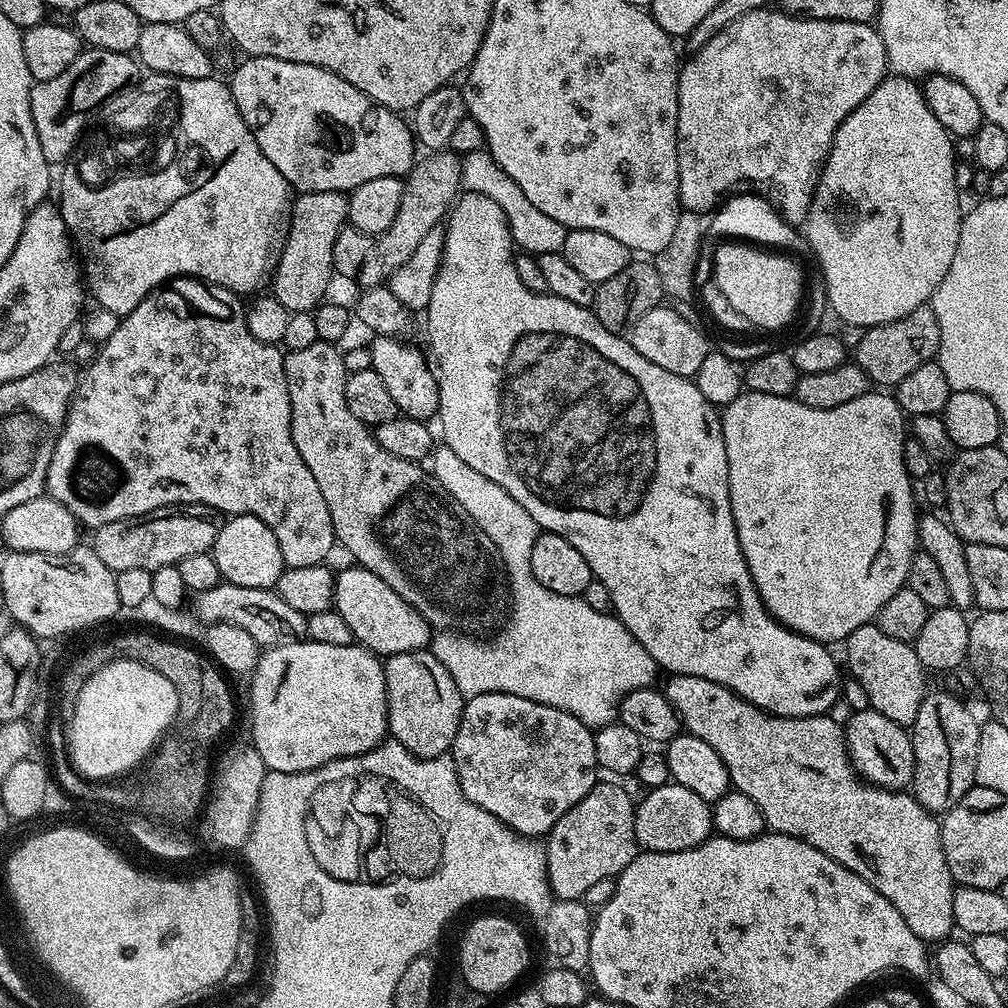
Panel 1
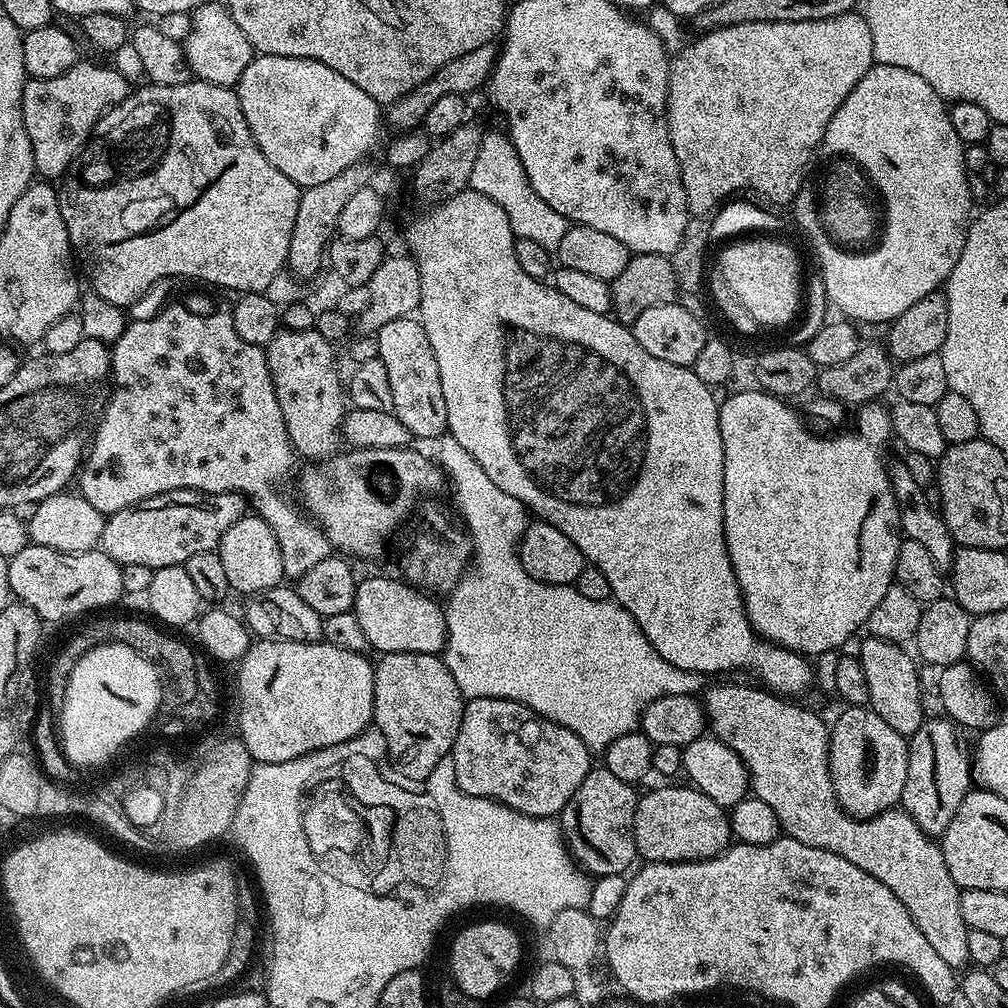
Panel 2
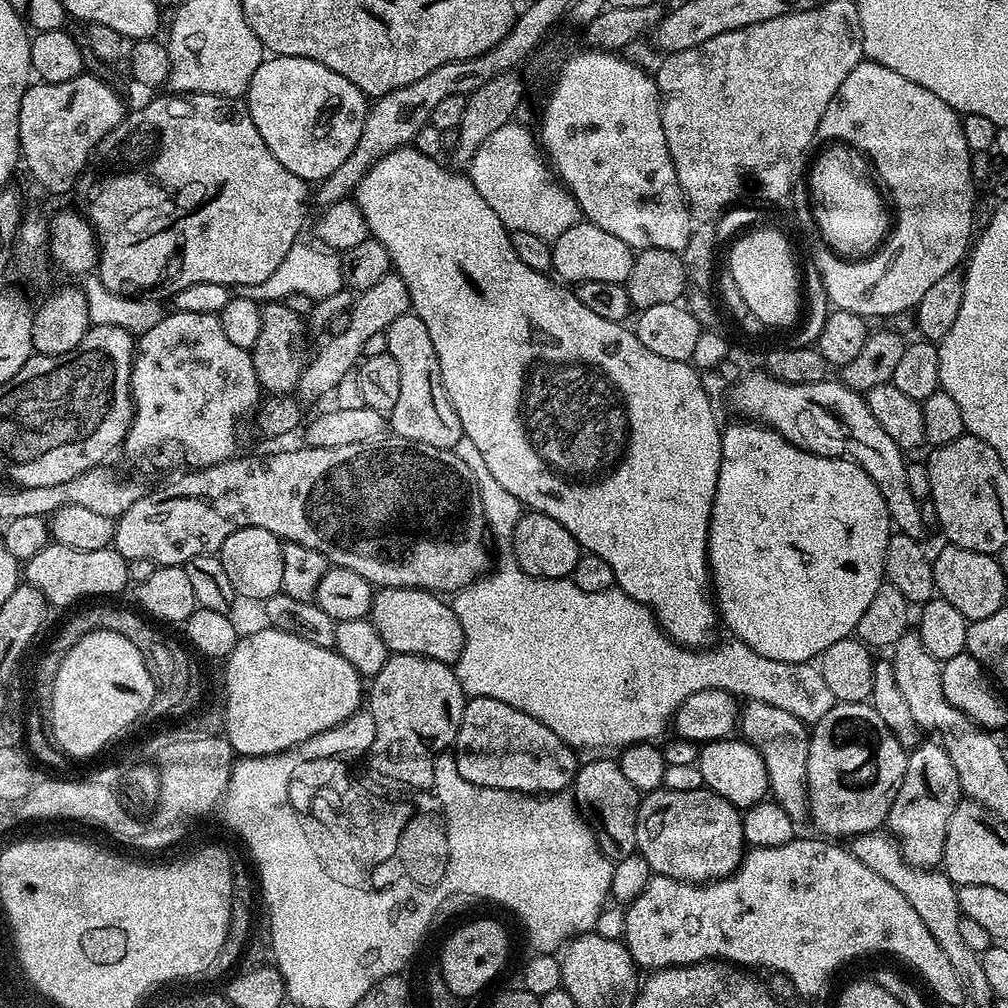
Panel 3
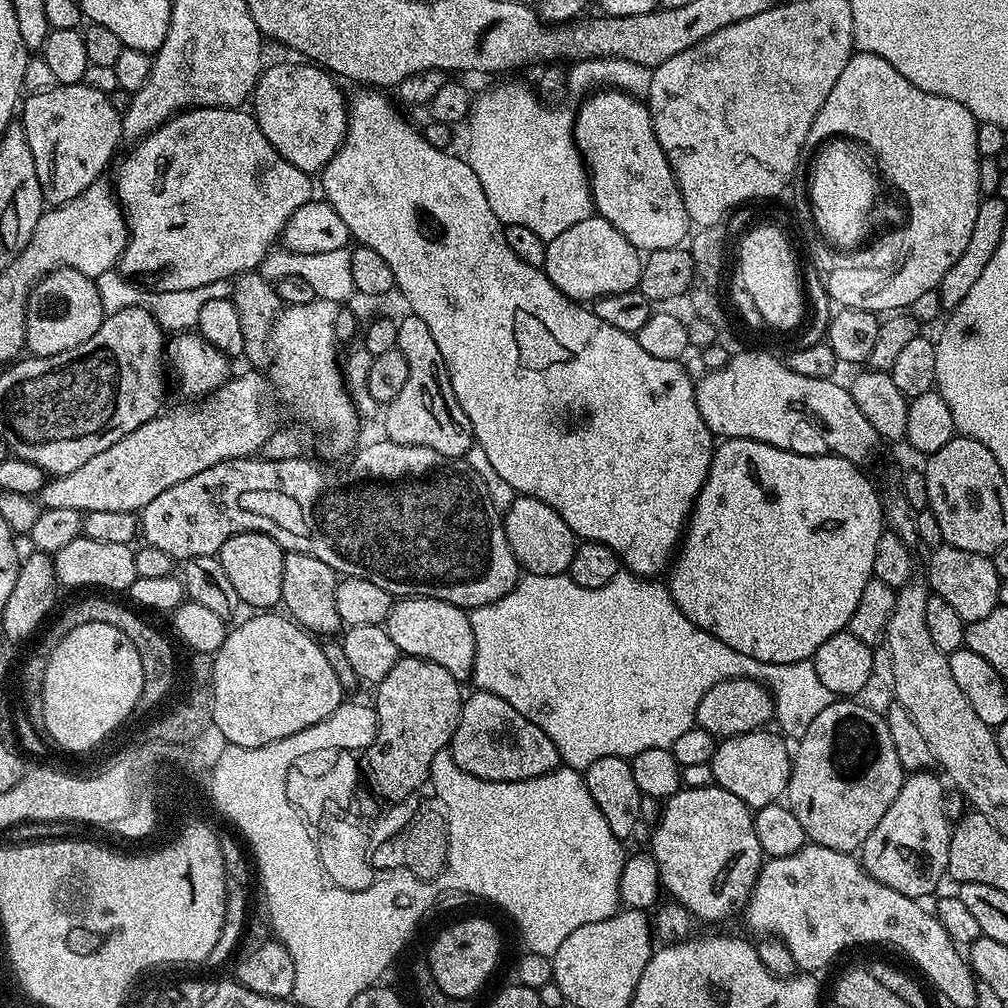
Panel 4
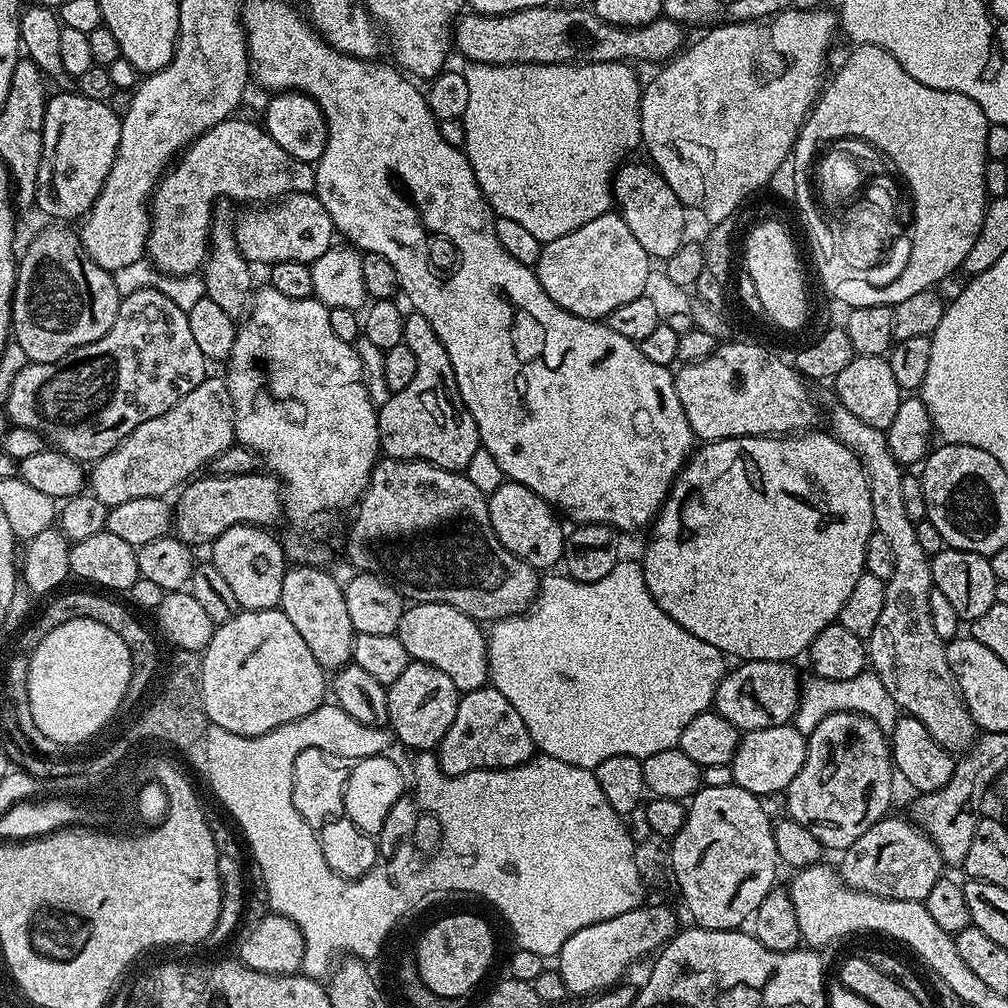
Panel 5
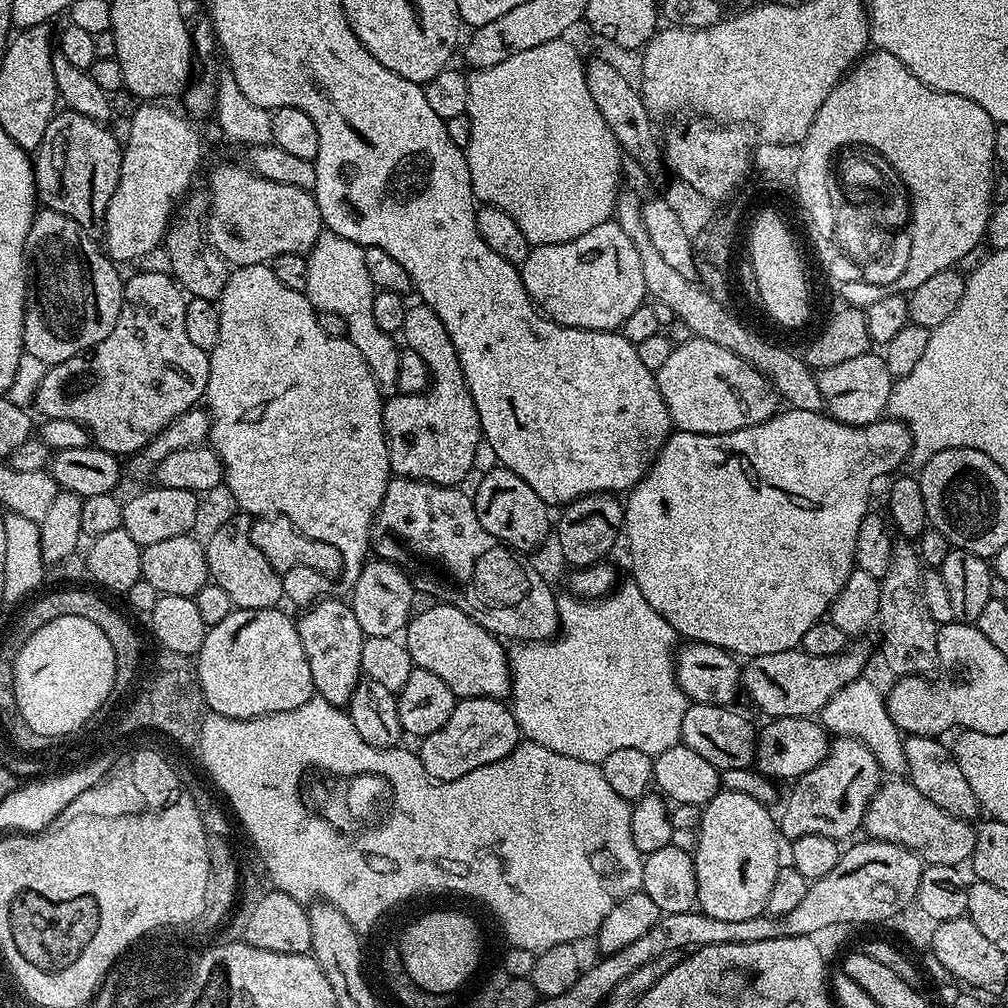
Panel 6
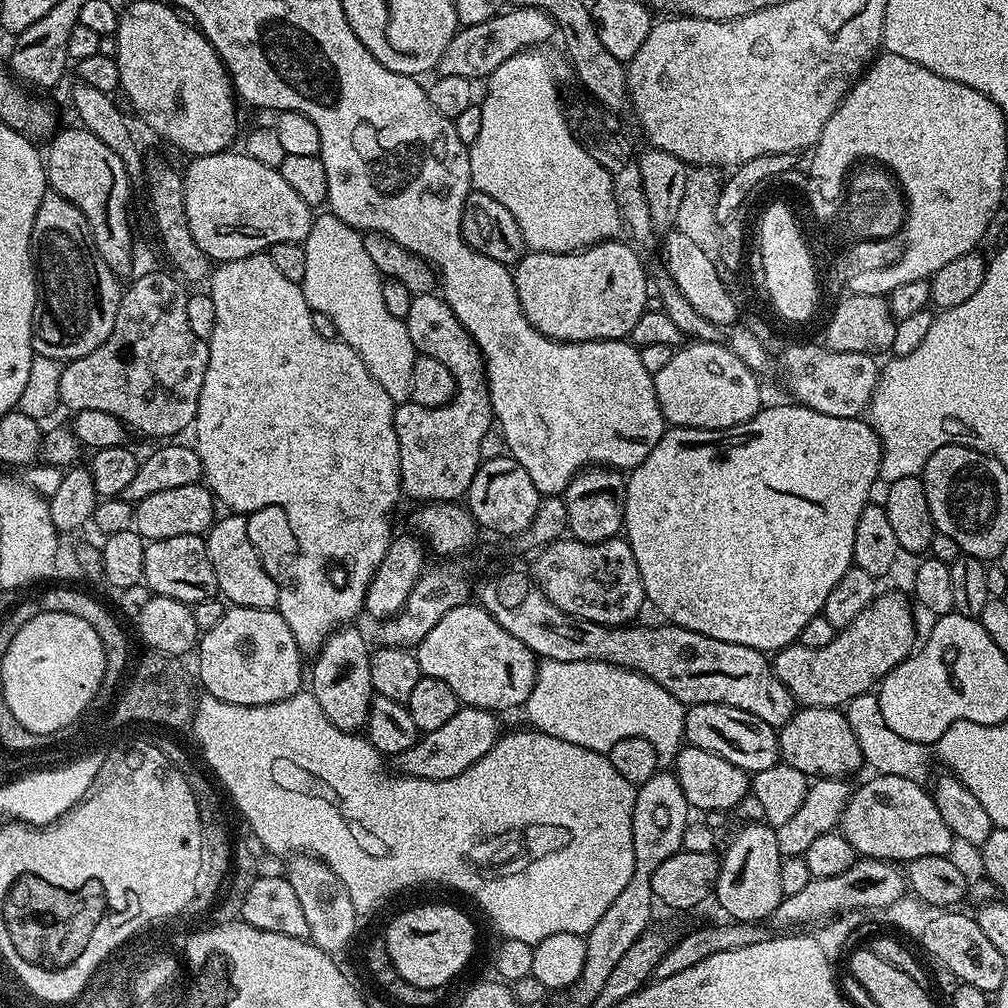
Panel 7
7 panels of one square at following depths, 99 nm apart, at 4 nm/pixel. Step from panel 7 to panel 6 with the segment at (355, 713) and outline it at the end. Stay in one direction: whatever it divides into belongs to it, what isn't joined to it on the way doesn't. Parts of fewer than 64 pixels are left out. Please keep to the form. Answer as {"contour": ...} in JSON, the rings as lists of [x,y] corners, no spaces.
{"contour":[[[321,598],[307,605],[306,610],[301,612],[304,613],[302,613],[301,616],[298,616],[298,619],[296,620],[296,629],[298,630],[298,634],[302,638],[302,646],[306,650],[306,658],[310,662],[310,678],[312,679],[312,686],[315,695],[321,696],[322,699],[324,699],[326,702],[330,702],[331,704],[347,706],[350,702],[350,698],[354,694],[354,690],[360,685],[360,681],[362,679],[360,667],[362,666],[362,642],[365,638],[362,626],[358,626],[358,618],[354,618],[354,610],[352,609],[352,605],[351,603],[345,601],[343,604],[343,602],[340,601],[340,598]]]}

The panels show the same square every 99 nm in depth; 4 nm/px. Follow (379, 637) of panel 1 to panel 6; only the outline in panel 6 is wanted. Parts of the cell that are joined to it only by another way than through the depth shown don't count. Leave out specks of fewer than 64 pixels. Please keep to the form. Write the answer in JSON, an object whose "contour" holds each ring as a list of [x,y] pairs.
{"contour":[[[433,604],[436,604],[433,608],[424,608],[421,612],[419,609],[402,633],[413,665],[430,670],[430,674],[438,674],[438,678],[442,678],[458,698],[469,700],[485,696],[504,700],[512,690],[510,656],[505,645],[454,604]]]}

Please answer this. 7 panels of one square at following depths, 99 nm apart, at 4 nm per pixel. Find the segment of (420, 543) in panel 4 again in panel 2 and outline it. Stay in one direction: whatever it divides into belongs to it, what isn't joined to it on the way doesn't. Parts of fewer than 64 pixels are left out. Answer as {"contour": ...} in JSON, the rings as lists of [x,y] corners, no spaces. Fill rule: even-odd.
{"contour":[[[352,448],[347,450],[348,452],[341,451],[323,462],[313,463],[301,474],[299,503],[313,521],[320,525],[337,553],[347,554],[349,557],[361,556],[364,560],[372,560],[375,556],[382,555],[384,536],[390,535],[411,514],[416,499],[427,492],[436,492],[440,487],[445,487],[446,477],[439,463],[432,458],[427,460],[422,453],[415,452],[414,448]],[[170,490],[154,494],[150,498],[138,501],[137,504],[111,513],[105,519],[98,548],[121,566],[150,566],[155,570],[166,566],[184,565],[194,554],[219,549],[222,534],[226,534],[226,530],[230,530],[230,526],[234,526],[234,522],[238,522],[245,514],[246,500],[238,492],[210,494],[198,490]]]}

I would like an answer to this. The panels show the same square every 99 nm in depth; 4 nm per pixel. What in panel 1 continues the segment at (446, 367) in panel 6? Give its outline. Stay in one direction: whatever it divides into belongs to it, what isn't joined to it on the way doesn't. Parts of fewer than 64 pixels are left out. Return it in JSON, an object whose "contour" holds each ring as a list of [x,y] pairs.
{"contour":[[[373,335],[370,341],[371,368],[382,378],[390,398],[394,398],[397,413],[409,416],[411,420],[431,421],[440,411],[440,385],[429,361],[416,348],[404,344],[403,339],[394,336]]]}

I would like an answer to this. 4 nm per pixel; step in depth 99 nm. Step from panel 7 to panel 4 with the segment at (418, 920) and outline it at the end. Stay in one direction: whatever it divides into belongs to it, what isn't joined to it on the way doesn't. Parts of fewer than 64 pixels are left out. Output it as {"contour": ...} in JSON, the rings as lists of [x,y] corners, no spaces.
{"contour":[[[476,916],[444,928],[432,940],[426,963],[434,982],[446,994],[468,1000],[487,982],[500,960],[500,932],[488,920]]]}

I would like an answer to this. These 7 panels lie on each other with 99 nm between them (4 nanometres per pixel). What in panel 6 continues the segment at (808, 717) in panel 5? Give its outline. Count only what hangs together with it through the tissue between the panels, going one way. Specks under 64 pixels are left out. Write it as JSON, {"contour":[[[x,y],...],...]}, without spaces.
{"contour":[[[861,678],[842,686],[842,690],[838,690],[838,694],[834,694],[834,698],[830,698],[830,702],[826,702],[824,709],[818,713],[818,720],[837,737],[861,740],[879,762],[881,773],[907,773],[902,733],[890,718],[885,693],[882,688],[880,692],[874,681]]]}

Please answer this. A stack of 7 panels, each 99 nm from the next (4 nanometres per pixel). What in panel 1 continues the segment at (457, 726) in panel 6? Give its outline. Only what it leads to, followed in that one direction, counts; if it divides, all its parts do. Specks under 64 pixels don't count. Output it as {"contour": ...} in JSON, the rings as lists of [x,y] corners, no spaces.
{"contour":[[[491,692],[467,697],[450,755],[458,770],[462,794],[466,794],[474,806],[482,806],[482,810],[494,814],[507,828],[513,828],[518,836],[547,837],[558,818],[562,818],[570,806],[582,802],[598,782],[593,729],[566,710],[542,706],[514,694]]]}

